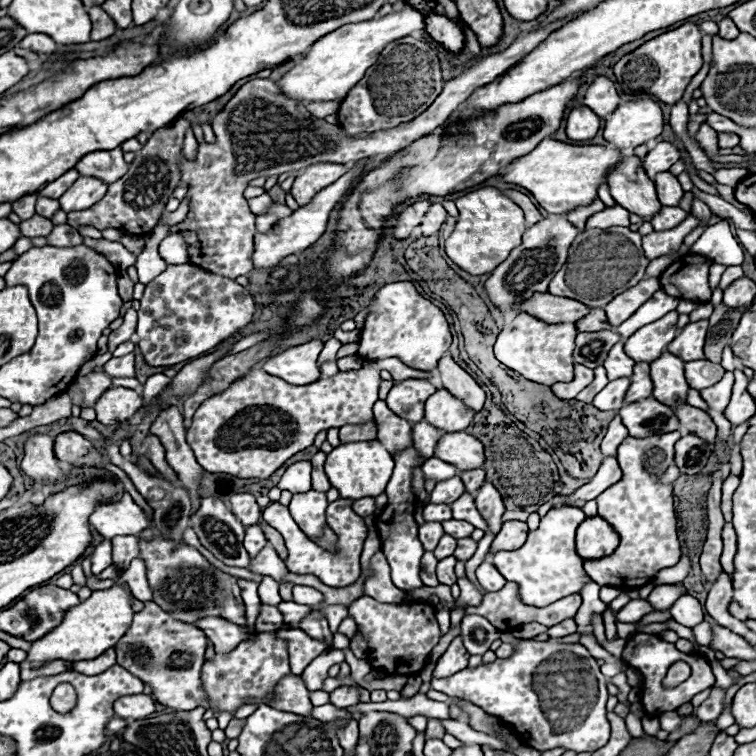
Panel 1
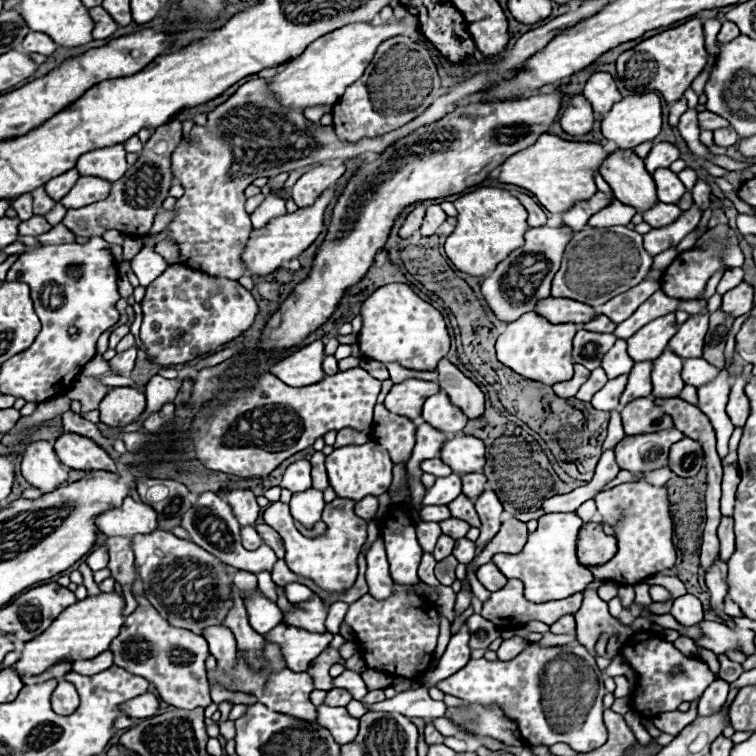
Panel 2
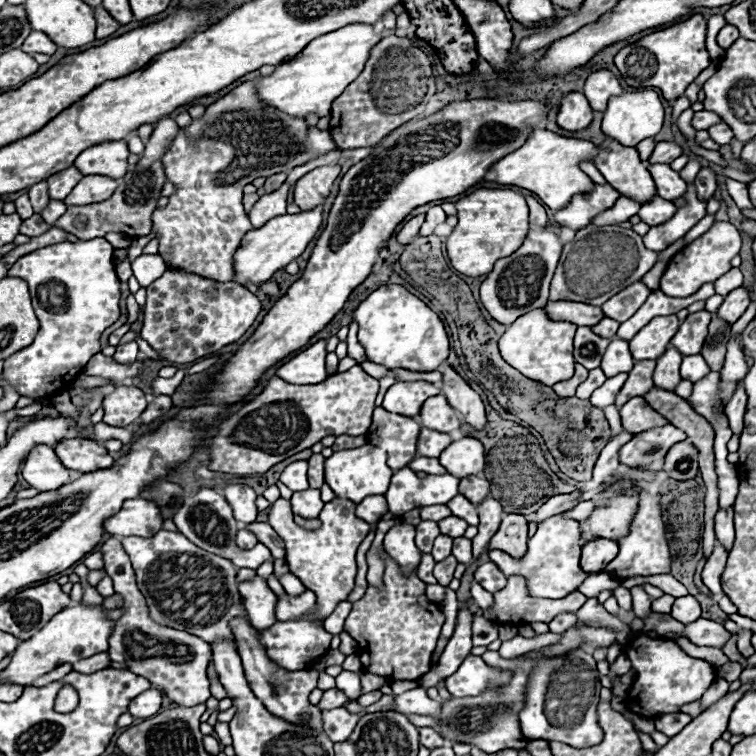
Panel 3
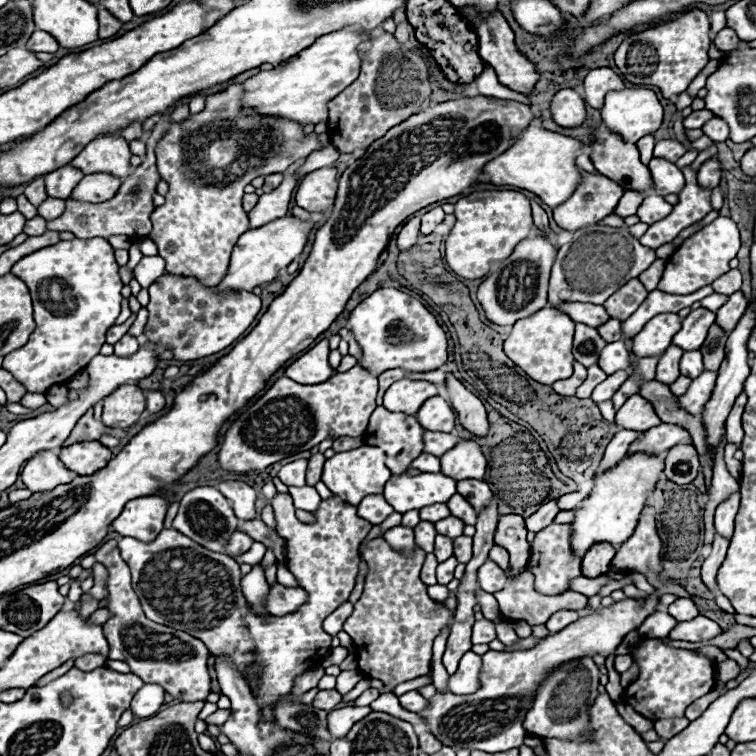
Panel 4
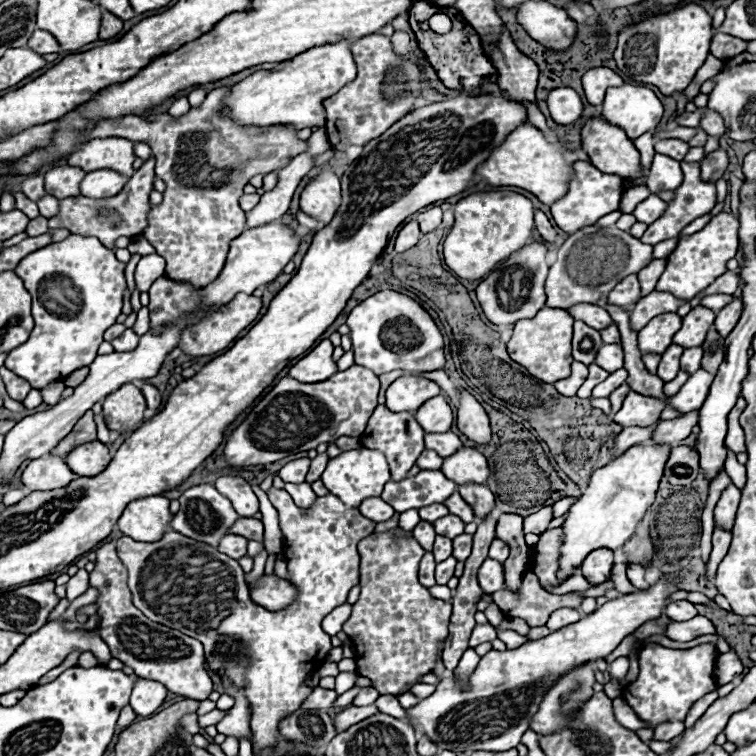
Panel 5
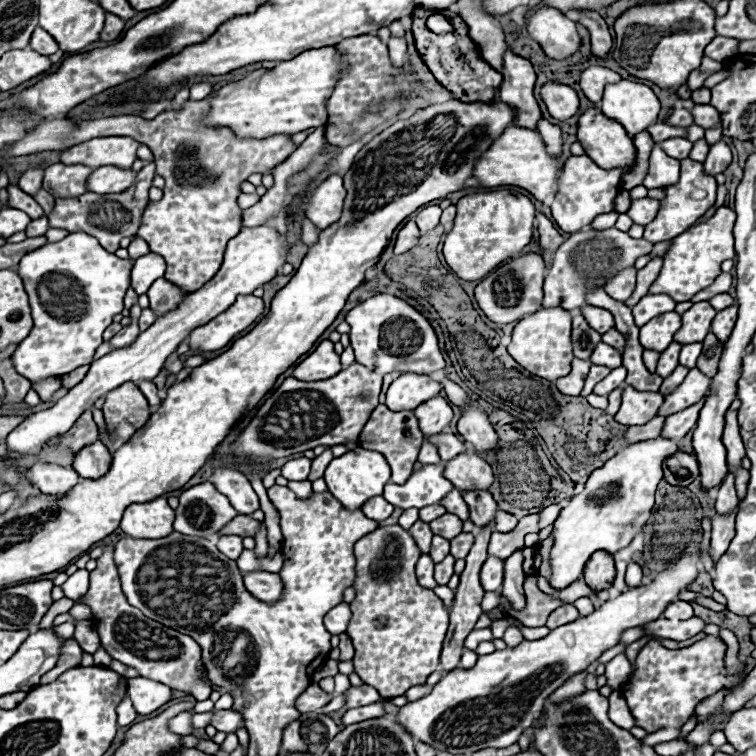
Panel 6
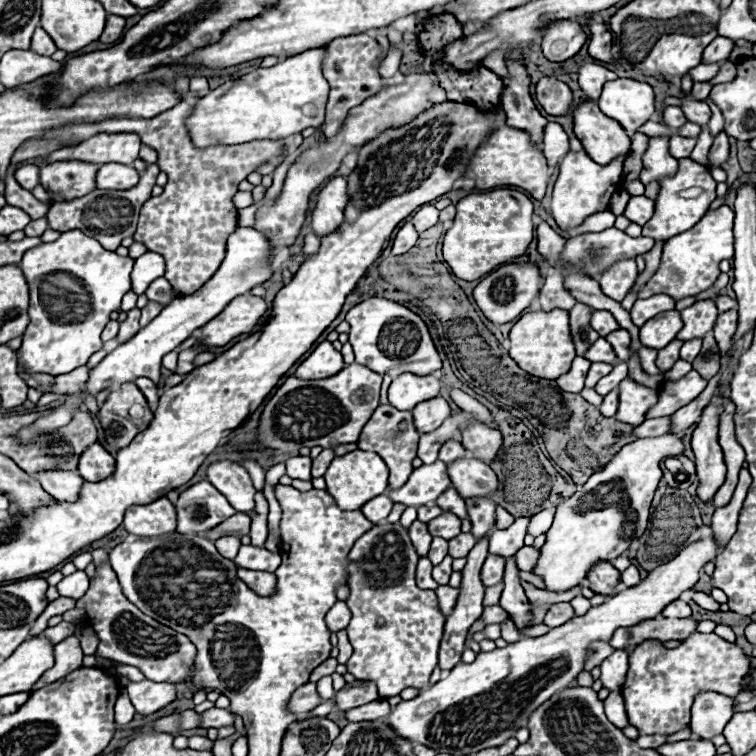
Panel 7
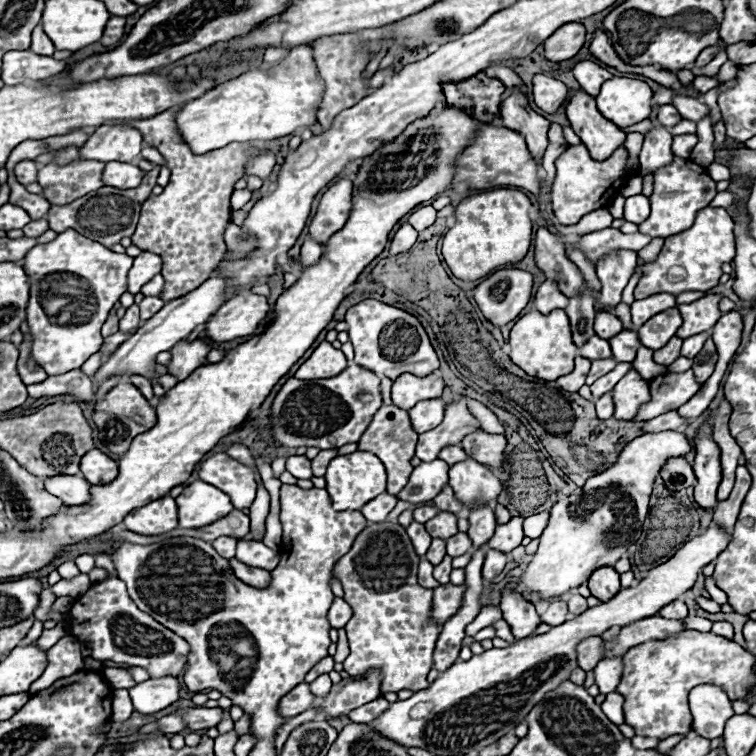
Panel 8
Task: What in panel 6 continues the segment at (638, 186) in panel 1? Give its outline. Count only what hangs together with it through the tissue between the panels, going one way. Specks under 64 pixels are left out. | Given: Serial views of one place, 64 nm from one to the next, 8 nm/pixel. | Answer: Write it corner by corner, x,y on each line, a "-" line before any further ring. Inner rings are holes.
590,108
580,116
578,140
586,154
604,170
630,170
636,162
632,138
618,122
606,118
596,108

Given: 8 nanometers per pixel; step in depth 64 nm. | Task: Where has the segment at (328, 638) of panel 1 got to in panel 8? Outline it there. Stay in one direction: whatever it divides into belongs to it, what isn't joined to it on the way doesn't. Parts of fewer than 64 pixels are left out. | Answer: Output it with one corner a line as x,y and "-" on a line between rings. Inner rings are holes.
236,558
230,560
230,564
232,564
232,568
234,568
234,574
236,574
242,582
246,582
248,586
254,586
254,588
260,588
260,590
262,590
262,588
268,588
268,584
270,584
270,580
272,580
272,576
270,576
268,570
240,564

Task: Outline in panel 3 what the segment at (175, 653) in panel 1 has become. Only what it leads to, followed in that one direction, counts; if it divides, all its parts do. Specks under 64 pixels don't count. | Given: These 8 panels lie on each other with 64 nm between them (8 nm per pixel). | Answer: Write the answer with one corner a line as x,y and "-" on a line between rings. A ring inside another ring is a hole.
108,538
102,546
102,554
104,570
114,580
114,588
124,598
126,608
126,614
118,618
114,632
110,636
110,660
124,664
130,672
144,676
154,686
160,686
162,692
178,706
190,708
204,704
210,698
210,682
206,676
206,666
212,658
210,644
194,634
162,626
150,618
146,600
136,588
130,556
126,554
120,538

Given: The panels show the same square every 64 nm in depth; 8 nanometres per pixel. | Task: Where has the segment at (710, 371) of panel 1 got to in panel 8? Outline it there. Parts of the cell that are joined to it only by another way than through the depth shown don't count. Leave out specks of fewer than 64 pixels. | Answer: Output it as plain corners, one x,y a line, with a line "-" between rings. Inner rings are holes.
702,332
702,334
698,334
698,336
690,336
690,338
686,338
684,340
684,344
682,344
682,356
684,358
694,358
698,352
700,352
700,348
704,346
704,340
706,340
706,332

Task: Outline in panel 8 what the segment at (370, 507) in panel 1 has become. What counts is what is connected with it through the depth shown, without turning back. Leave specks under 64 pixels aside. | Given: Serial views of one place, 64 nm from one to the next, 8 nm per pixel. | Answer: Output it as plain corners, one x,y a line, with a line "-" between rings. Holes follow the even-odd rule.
380,494
376,496
374,500
370,500
368,504
364,504
362,508
362,514
366,516
368,522
372,524
378,524
378,522
386,522
390,510
396,506
398,500
394,500
392,494

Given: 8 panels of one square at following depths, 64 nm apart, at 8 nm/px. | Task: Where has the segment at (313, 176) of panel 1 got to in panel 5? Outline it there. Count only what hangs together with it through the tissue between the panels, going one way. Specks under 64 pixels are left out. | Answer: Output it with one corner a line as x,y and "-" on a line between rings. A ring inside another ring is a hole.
332,170
314,176
300,194
300,208
328,224
340,204
340,178

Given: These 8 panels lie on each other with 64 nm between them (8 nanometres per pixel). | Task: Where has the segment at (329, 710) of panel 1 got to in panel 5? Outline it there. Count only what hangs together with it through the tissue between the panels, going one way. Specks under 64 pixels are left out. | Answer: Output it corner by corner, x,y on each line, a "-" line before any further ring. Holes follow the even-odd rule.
374,704
368,706
368,708
348,706
348,708
344,708
342,712
338,712
338,714
334,716
334,728
336,728
338,734
340,734
340,732
346,732
346,728
358,724
360,720
364,720
366,716
372,716
372,714
378,714
378,708
376,708

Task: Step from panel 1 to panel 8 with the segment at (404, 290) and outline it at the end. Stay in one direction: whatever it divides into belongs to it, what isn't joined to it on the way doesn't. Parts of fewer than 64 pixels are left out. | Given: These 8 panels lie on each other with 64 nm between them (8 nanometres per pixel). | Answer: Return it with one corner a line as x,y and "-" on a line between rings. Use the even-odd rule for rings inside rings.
362,300
346,312
346,322
350,326
350,342
354,344
354,362
376,372
380,378
396,378
402,372
414,372
414,376
426,376
440,368
440,360
430,344
424,326
416,316
394,308
378,300

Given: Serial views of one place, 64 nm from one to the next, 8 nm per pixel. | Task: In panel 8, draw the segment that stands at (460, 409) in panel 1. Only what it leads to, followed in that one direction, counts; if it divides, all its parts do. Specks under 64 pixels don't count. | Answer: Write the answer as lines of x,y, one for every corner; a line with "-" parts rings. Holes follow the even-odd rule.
432,398
432,400
418,402
414,408
408,410
410,420
412,420
412,428
418,434
436,428
444,418
444,410
446,410
446,404
442,402
442,398

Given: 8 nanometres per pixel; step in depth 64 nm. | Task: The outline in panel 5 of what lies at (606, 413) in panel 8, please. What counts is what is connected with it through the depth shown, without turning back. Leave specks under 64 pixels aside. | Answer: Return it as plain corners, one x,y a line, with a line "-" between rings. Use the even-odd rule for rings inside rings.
622,384
622,388
616,388
612,394
610,394
610,402
612,402
612,412
618,412
618,408
622,406
622,400
626,398
626,394
630,392
630,386
628,384

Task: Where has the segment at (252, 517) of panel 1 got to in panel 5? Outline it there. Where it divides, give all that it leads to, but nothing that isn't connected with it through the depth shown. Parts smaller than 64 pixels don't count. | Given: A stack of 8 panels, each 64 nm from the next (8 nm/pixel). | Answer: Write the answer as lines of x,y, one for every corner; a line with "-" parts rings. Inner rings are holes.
222,476
216,480
214,486
234,504
234,510
238,512
240,518
252,518
258,512
258,498
244,478

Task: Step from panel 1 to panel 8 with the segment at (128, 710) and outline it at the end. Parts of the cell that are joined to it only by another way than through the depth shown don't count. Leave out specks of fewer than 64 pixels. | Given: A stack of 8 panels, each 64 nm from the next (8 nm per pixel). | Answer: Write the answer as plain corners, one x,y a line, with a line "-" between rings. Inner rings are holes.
164,676
162,680
146,680
128,688
134,710
140,714
154,714
178,700
178,678

